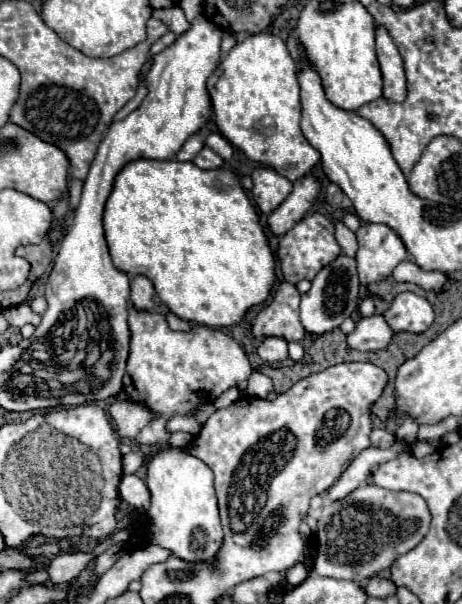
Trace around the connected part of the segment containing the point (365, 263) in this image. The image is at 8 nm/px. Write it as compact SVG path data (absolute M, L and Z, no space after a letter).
M367 223L357 231L357 271L363 285L381 281L393 273L393 269L407 261L407 249L401 237L387 225Z

